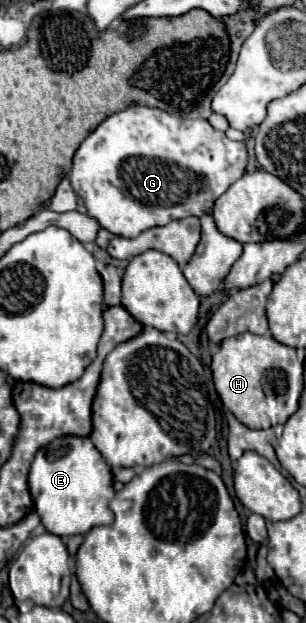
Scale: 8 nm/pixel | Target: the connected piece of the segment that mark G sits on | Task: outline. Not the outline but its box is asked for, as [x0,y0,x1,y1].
[70,104,246,238]

